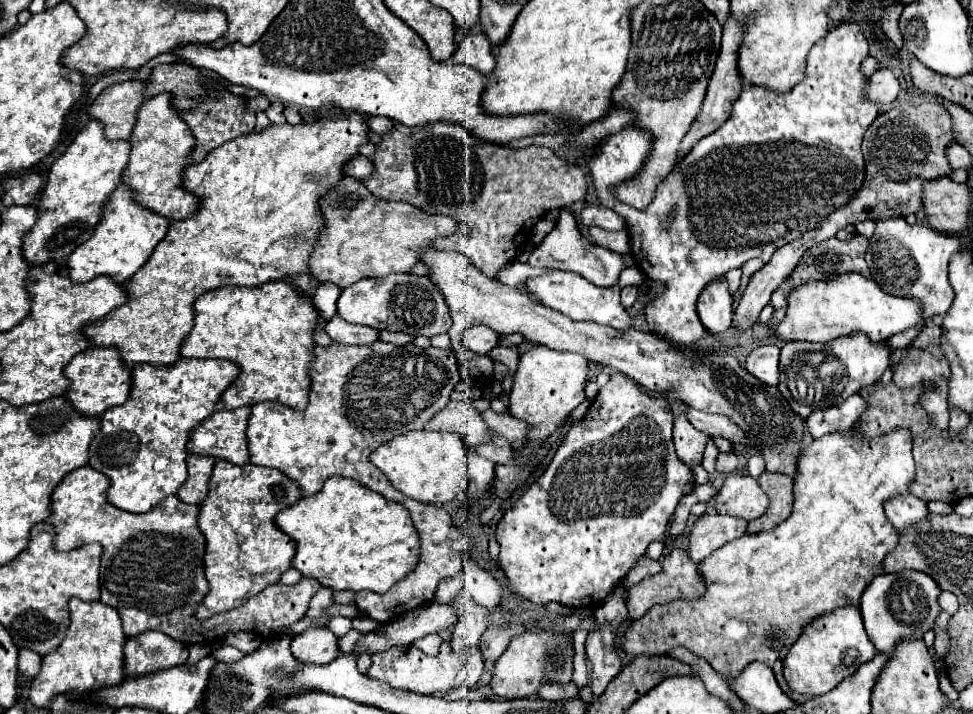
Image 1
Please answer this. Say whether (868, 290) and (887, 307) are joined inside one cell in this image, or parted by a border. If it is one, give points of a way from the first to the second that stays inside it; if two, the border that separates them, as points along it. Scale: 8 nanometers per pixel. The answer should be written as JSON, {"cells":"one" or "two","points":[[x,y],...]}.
{"cells":"one","points":[[876,301]]}

